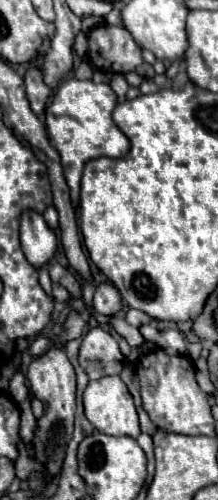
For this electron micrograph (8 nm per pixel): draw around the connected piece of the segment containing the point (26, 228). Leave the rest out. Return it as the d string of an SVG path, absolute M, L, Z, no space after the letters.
M26 209L20 219L20 243L26 259L40 269L46 261L54 257L58 239L54 231L44 221L42 213L34 209Z

